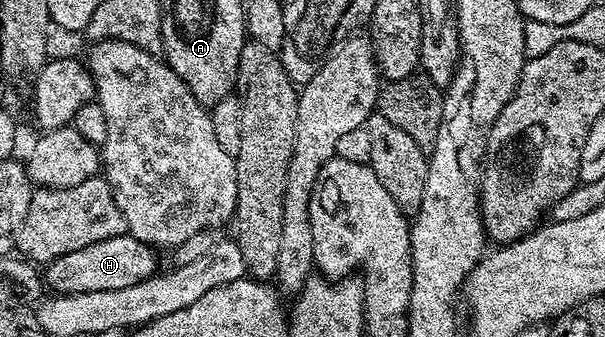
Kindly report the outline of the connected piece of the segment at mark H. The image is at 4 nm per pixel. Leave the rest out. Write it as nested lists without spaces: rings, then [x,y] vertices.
[[[129,233],[113,235],[111,239],[96,241],[96,245],[88,245],[84,249],[76,249],[64,257],[55,259],[53,263],[45,268],[44,283],[46,281],[47,285],[51,287],[49,289],[51,292],[60,295],[96,293],[104,289],[124,289],[128,285],[136,285],[140,281],[150,278],[151,275],[159,270],[157,253],[159,254],[151,244],[137,239],[135,235]]]

